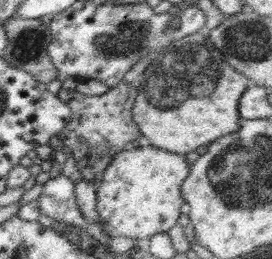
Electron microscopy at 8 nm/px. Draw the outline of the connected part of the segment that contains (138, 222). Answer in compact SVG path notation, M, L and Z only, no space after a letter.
M144 143L138 148L126 148L113 156L112 162L105 168L103 177L98 182L96 209L99 216L99 230L104 240L115 236L126 236L134 241L149 239L158 232L167 232L177 224L180 218L181 207L185 204L182 197L182 183L190 174L190 165L185 155L168 152L161 148L149 146Z

